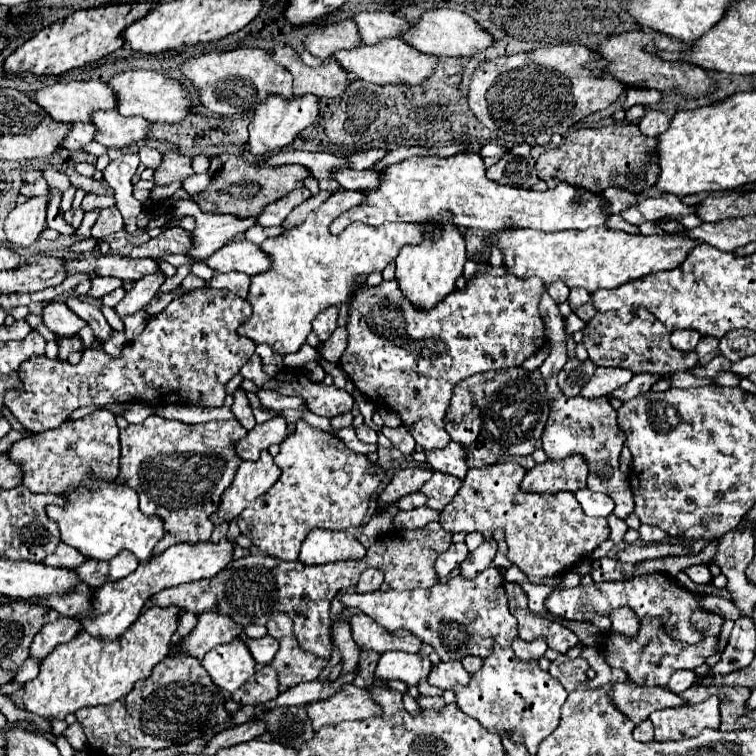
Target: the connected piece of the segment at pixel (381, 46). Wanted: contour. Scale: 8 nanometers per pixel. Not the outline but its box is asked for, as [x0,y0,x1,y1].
[333,37,437,85]

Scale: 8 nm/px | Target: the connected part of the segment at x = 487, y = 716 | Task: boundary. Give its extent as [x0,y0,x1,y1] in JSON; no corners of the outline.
[453,645,567,755]

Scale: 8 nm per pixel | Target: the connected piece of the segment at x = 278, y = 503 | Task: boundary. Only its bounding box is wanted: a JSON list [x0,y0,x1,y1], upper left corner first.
[237,419,385,561]

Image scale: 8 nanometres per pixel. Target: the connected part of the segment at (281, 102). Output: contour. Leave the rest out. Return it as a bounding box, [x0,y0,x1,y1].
[249,95,319,157]

